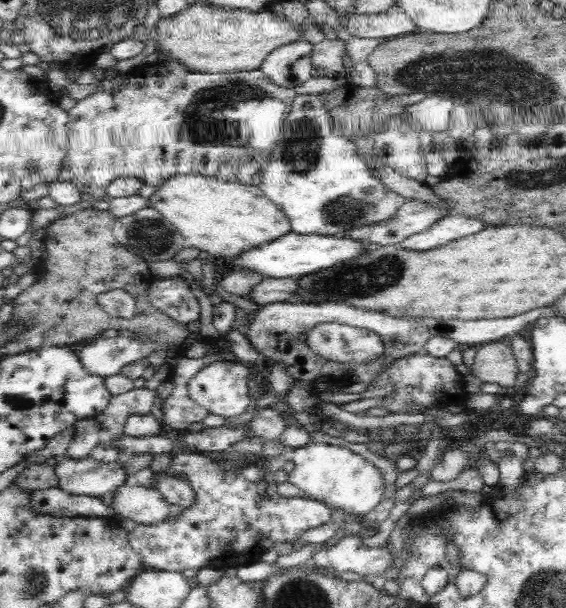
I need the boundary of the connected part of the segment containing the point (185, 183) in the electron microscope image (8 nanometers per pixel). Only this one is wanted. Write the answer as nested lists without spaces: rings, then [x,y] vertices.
[[[197,173],[165,179],[148,197],[148,206],[176,227],[188,247],[207,251],[217,258],[231,259],[243,249],[268,244],[290,231],[290,220],[258,186],[227,182],[216,176]]]

